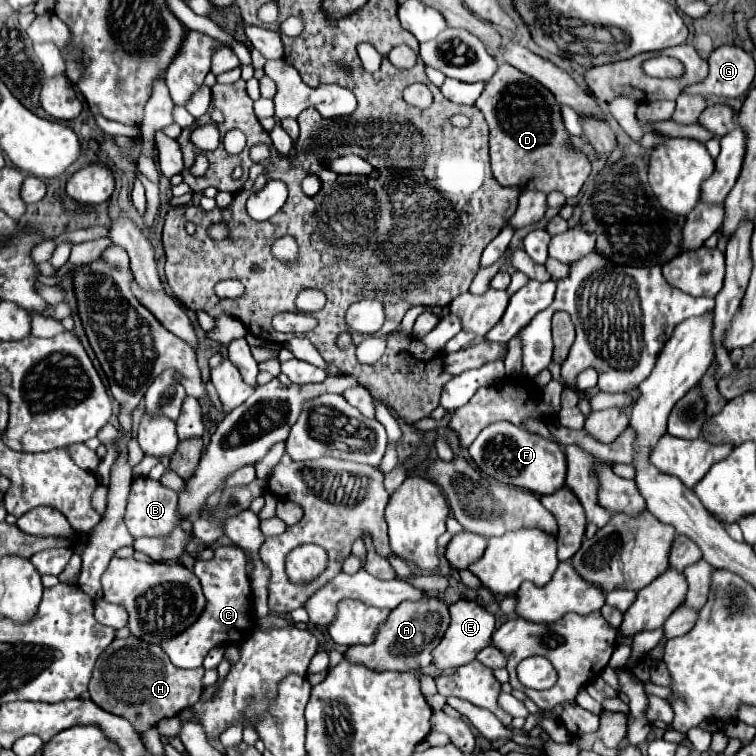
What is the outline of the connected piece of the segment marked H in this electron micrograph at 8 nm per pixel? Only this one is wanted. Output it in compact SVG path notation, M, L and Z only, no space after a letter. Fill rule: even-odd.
M136 636L116 638L96 660L88 692L102 710L126 718L136 732L144 734L160 720L178 716L180 710L196 704L202 694L204 668L176 668L158 644L146 644Z

